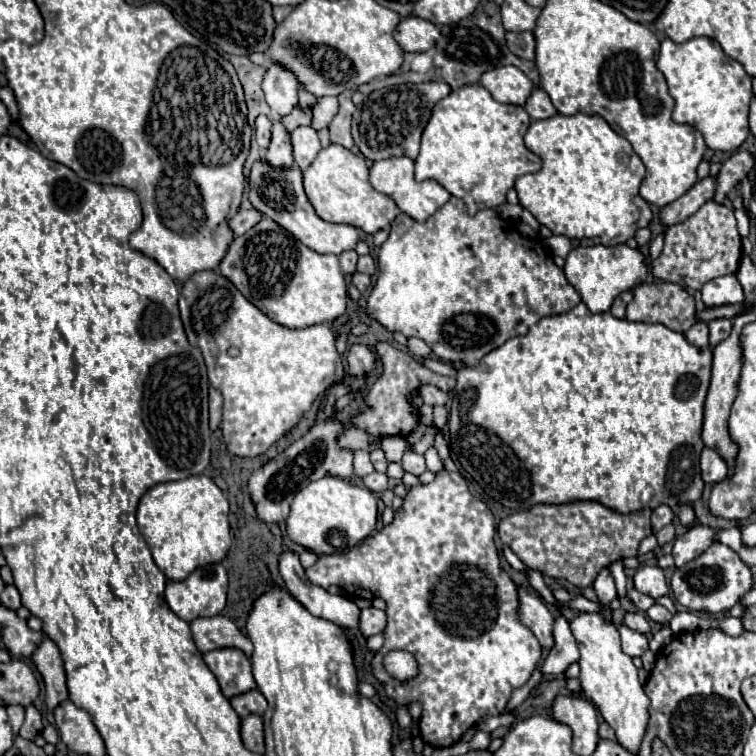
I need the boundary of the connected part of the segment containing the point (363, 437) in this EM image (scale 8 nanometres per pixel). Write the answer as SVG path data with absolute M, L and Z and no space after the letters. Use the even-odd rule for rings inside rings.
M347 428L339 440L337 440L339 448L347 448L347 450L373 450L373 448L379 448L379 440L375 440L373 436L369 436L365 430L359 430L359 428Z

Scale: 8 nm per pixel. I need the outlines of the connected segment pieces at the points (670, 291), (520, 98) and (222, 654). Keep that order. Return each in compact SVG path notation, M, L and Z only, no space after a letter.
M643 282L633 290L633 302L627 306L627 320L665 324L675 332L687 332L695 320L693 298L677 284Z
M501 66L485 72L479 80L497 102L523 106L533 90L533 82L515 66Z
M219 648L203 654L207 668L215 674L225 698L255 690L251 660L239 648Z

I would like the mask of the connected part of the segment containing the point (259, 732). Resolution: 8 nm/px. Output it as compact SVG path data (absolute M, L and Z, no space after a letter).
M251 714L241 720L241 740L247 750L265 754L265 742L263 742L263 718L257 714Z

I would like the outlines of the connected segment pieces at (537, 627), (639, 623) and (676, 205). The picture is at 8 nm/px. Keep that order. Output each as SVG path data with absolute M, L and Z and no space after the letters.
M519 586L519 604L521 604L521 622L533 630L539 644L547 650L553 648L553 616L549 608L539 600L539 596L533 596L527 588Z
M627 612L623 624L629 626L631 630L641 632L641 634L647 634L647 632L649 632L649 622L647 622L647 618L645 618L643 614L639 614L639 612Z
M703 178L699 180L687 194L677 198L675 202L667 204L659 212L659 220L663 226L673 226L685 222L689 216L693 216L709 198L713 198L713 192L717 188L715 178Z

